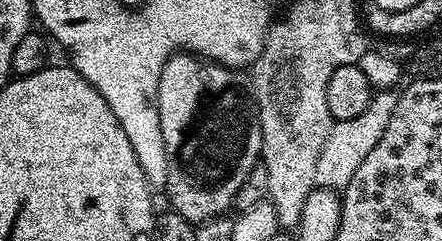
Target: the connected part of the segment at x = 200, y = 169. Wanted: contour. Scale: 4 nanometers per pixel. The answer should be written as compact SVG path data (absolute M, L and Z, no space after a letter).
M175 53L163 65L163 73L159 77L159 89L157 90L157 112L159 113L159 125L163 129L163 145L169 158L167 165L167 185L164 190L169 194L168 206L178 215L185 218L188 223L194 225L203 223L207 219L215 219L226 214L235 201L235 193L239 193L239 185L247 181L251 169L258 166L261 157L261 126L257 116L257 103L253 100L251 79L244 70L232 67L223 67L220 63L210 63L192 53Z

